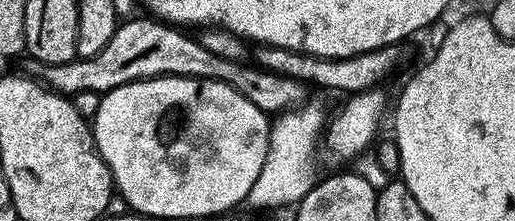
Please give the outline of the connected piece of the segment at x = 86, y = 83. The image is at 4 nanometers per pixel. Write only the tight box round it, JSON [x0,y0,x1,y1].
[26,17,309,116]

